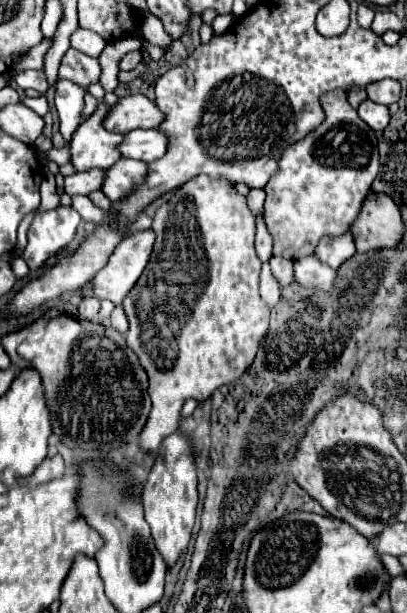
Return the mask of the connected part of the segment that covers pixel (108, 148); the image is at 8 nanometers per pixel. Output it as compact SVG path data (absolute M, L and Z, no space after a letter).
M99 103L99 111L95 111L91 119L83 121L67 143L71 153L71 165L75 167L75 171L109 169L121 159L119 151L115 151L115 143L119 143L119 139L123 137L109 133L103 127L105 113L107 107Z

